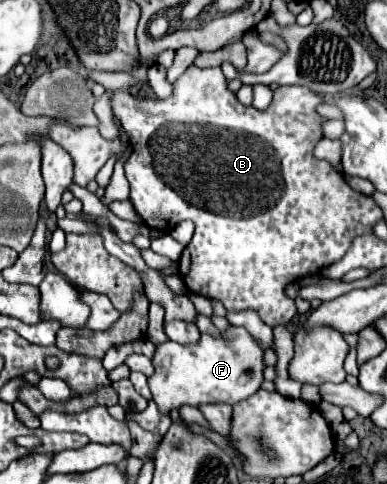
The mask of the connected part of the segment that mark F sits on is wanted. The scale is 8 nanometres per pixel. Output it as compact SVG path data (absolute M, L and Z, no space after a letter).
M233 325L221 331L221 337L201 333L199 343L195 345L179 345L175 341L167 341L155 349L155 357L151 359L155 367L155 373L149 377L149 389L153 393L153 401L163 413L169 413L173 407L179 409L181 405L193 405L193 407L201 403L235 405L261 389L263 371L265 371L263 355L265 355L265 349L255 341L255 337L251 337L243 327L233 327Z

